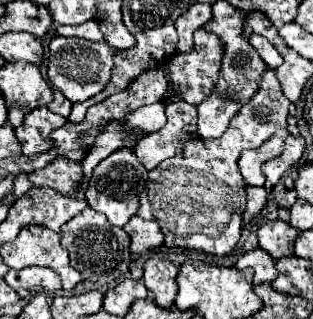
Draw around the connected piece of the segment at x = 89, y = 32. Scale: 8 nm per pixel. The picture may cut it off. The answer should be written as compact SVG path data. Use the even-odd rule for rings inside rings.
M88 20L88 22L78 24L78 26L58 26L56 32L60 36L78 36L78 38L84 38L84 40L90 40L90 42L102 42L104 40L96 20Z

